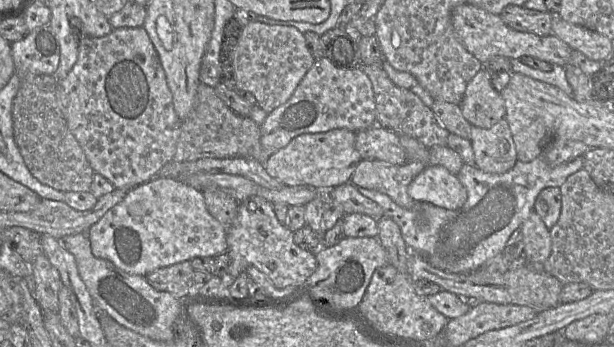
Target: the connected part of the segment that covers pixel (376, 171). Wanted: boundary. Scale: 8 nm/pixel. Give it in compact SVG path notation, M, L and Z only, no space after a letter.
M362 159L352 175L351 183L355 187L380 191L399 206L411 209L421 202L413 200L407 188L425 167L426 164L421 161L392 165L384 161Z

